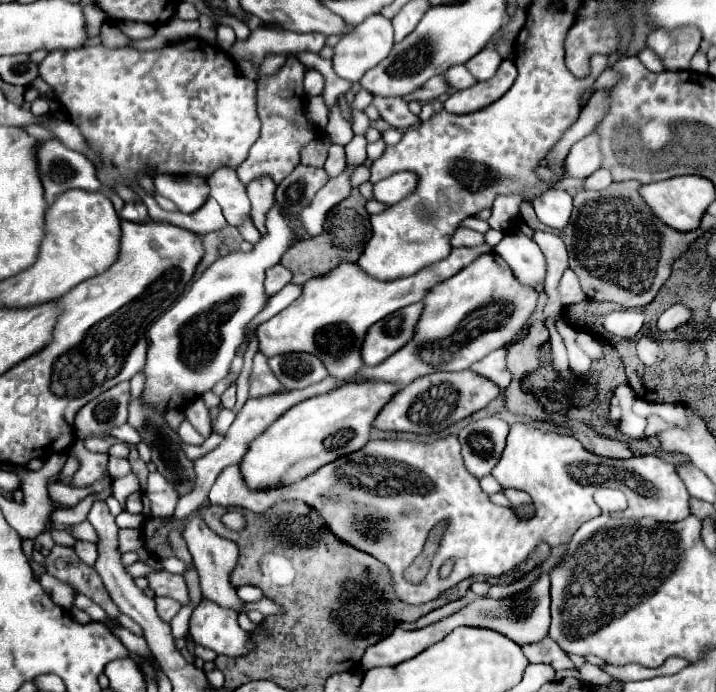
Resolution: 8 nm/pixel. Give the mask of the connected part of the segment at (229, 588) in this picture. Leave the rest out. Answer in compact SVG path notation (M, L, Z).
M195 516L185 532L183 532L183 538L187 542L187 548L193 556L193 566L199 574L199 582L201 582L201 590L203 590L203 598L219 604L221 608L227 608L227 610L233 610L233 612L243 612L243 606L245 602L237 596L237 590L235 586L231 584L229 576L237 564L237 558L239 558L239 548L235 542L231 540L223 540L219 538L215 532L211 532L211 528L207 528L207 524L203 524L203 520L199 516Z

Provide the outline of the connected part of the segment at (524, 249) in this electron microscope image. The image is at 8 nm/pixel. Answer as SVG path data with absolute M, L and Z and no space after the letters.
M521 230L505 232L503 240L495 246L495 252L509 264L515 278L529 288L543 286L547 266L541 248L527 238Z

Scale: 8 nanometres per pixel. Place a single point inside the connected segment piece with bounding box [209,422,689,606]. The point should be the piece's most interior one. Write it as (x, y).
(384, 499)

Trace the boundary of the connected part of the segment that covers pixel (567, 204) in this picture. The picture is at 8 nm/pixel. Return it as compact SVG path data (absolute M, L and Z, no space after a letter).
M551 188L549 192L545 192L541 198L537 198L533 202L535 214L537 218L555 230L563 230L569 224L569 216L571 216L571 196L565 190L559 188Z

